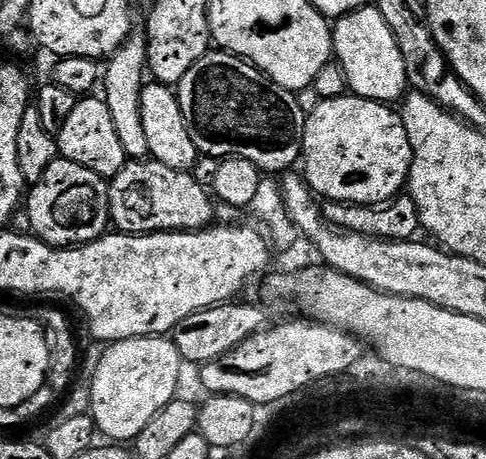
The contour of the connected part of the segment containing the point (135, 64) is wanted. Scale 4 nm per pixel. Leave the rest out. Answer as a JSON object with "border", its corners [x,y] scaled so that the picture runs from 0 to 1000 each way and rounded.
{"border":[[[274,74],[235,122],[222,124],[212,148],[216,229],[220,240],[228,240],[228,266],[237,266],[237,283],[245,290],[245,309],[253,309],[259,342],[278,349],[296,349],[307,340],[302,283],[294,283],[294,248],[290,246],[290,194],[302,181],[305,135],[307,107],[300,81],[290,74]]]}

